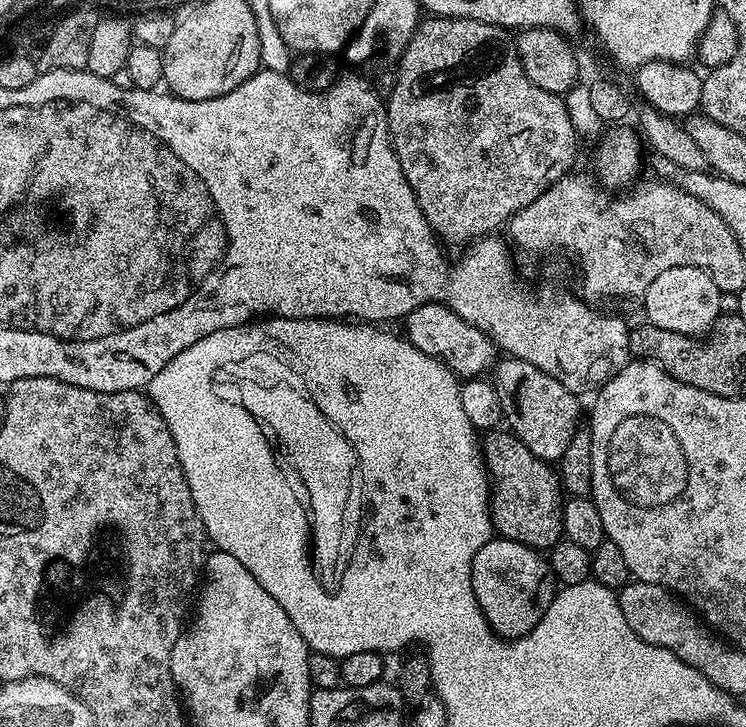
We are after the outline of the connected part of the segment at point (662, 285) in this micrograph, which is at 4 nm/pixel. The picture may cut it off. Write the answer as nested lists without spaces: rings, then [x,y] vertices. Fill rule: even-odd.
[[[670,267],[651,282],[642,301],[645,319],[659,329],[683,336],[699,337],[709,333],[719,320],[723,293],[714,278],[702,267]]]

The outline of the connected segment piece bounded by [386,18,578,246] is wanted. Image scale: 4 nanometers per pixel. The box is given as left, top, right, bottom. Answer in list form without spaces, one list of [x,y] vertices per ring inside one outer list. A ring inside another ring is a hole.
[[[428,18],[413,36],[408,37],[408,45],[398,58],[398,64],[400,69],[395,69],[393,90],[386,96],[386,131],[392,135],[392,145],[396,147],[402,174],[406,174],[410,190],[414,190],[414,198],[426,222],[445,245],[467,246],[495,233],[495,228],[503,229],[515,212],[530,206],[534,198],[538,198],[554,182],[573,171],[578,135],[571,124],[565,97],[550,90],[542,90],[542,86],[534,86],[534,82],[526,78],[526,70],[509,29],[477,20]],[[492,36],[494,54],[508,54],[508,58],[494,60],[496,74],[488,78],[488,88],[476,90],[476,102],[470,104],[472,108],[476,108],[476,116],[462,116],[464,112],[458,112],[458,116],[454,116],[454,104],[438,104],[434,110],[426,110],[428,116],[436,116],[436,120],[418,120],[418,112],[402,112],[406,90],[410,88],[412,78],[456,62],[466,50]]]

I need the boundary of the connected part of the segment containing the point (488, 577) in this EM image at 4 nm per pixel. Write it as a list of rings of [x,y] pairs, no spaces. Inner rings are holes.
[[[503,538],[488,540],[474,554],[472,585],[486,622],[503,640],[517,640],[530,634],[542,622],[542,614],[546,614],[550,602],[558,596],[558,581],[547,559],[537,549]]]

